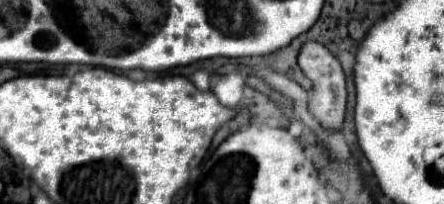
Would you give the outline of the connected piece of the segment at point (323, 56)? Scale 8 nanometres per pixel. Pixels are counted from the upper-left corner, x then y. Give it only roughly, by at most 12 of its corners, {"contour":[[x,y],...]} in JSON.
{"contour":[[308,40],[298,54],[312,80],[310,112],[340,130],[346,78],[338,58]]}

